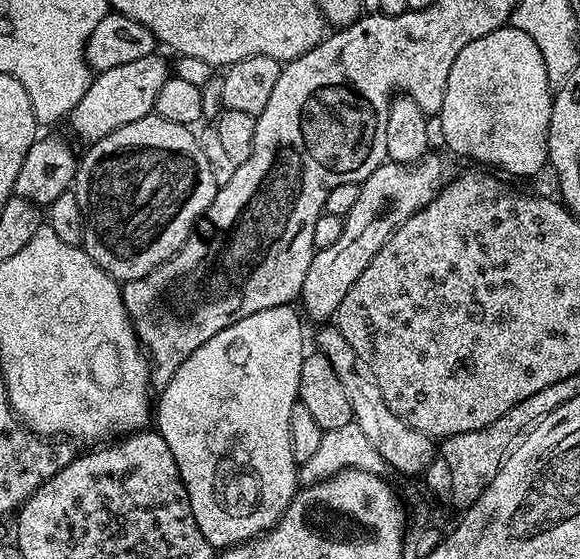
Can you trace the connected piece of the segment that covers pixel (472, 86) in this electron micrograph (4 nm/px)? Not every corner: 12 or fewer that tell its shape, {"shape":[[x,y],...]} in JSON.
{"shape":[[506,26],[461,50],[437,116],[448,148],[533,176],[553,88]]}

